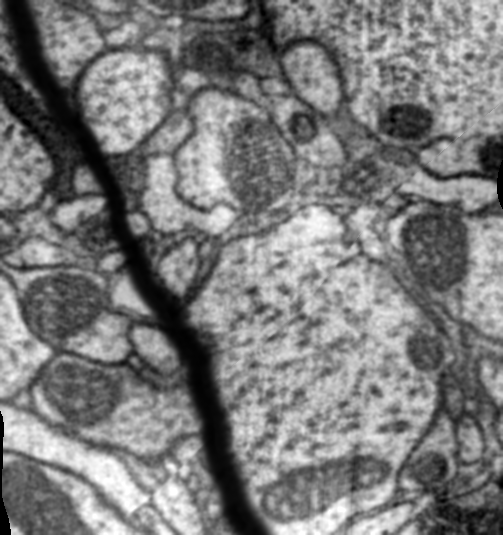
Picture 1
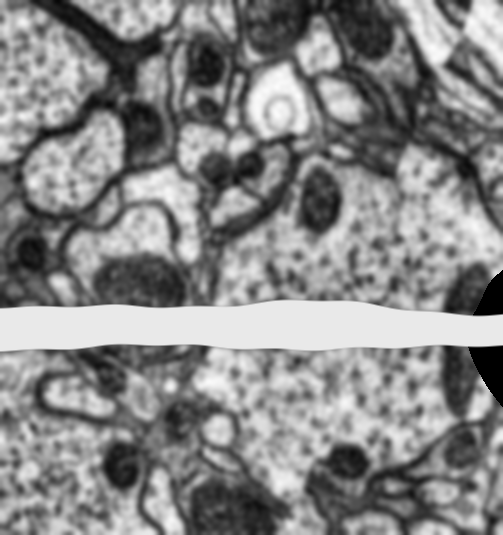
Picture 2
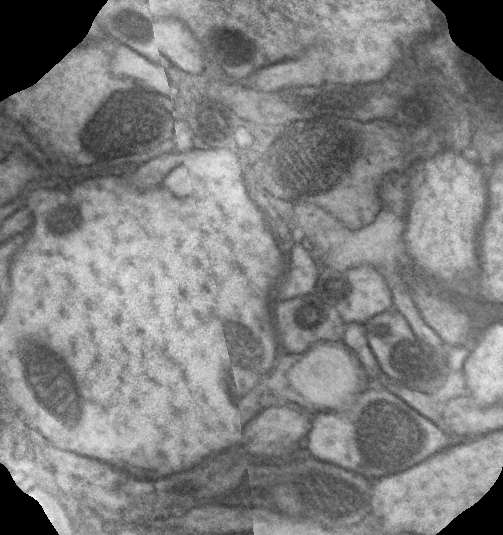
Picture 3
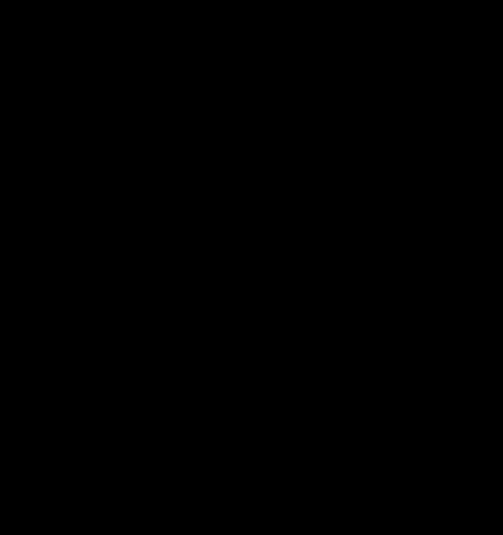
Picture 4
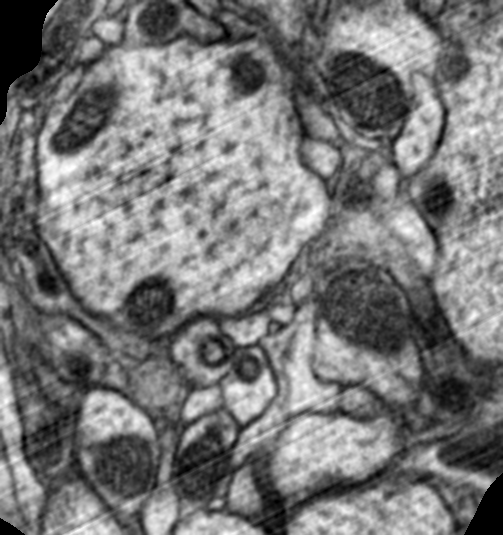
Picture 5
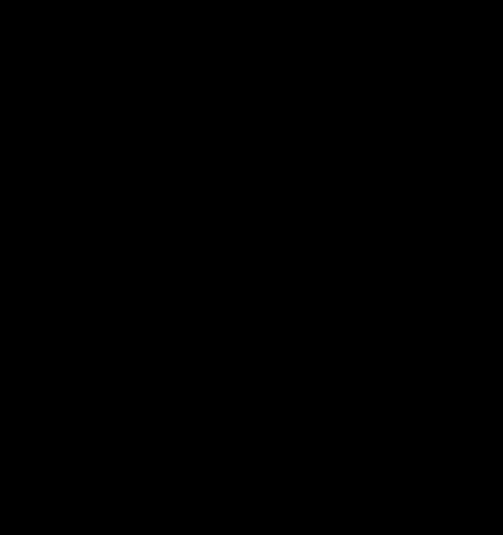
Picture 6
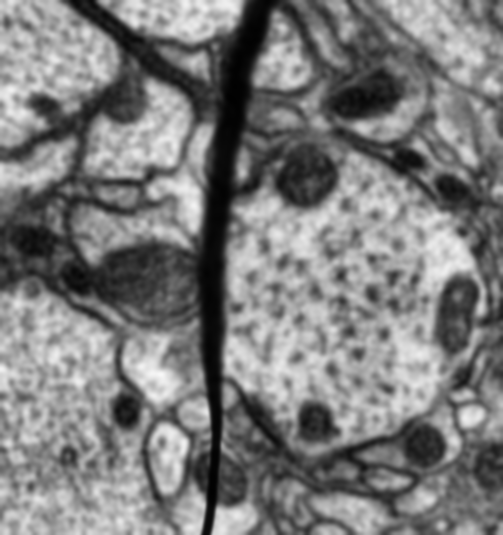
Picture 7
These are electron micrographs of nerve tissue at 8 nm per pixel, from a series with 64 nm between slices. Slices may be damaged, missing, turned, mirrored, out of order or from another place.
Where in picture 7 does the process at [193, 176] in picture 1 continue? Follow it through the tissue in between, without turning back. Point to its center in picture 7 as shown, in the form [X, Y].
[145, 265]

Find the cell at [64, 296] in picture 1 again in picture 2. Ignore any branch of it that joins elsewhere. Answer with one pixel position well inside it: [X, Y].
[279, 21]

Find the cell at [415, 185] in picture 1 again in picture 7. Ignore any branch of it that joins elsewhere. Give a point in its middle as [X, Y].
[167, 447]

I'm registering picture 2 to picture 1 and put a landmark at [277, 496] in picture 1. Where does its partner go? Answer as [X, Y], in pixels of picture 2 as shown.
[468, 289]

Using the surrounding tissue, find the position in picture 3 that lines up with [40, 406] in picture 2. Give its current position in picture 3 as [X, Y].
[327, 36]

